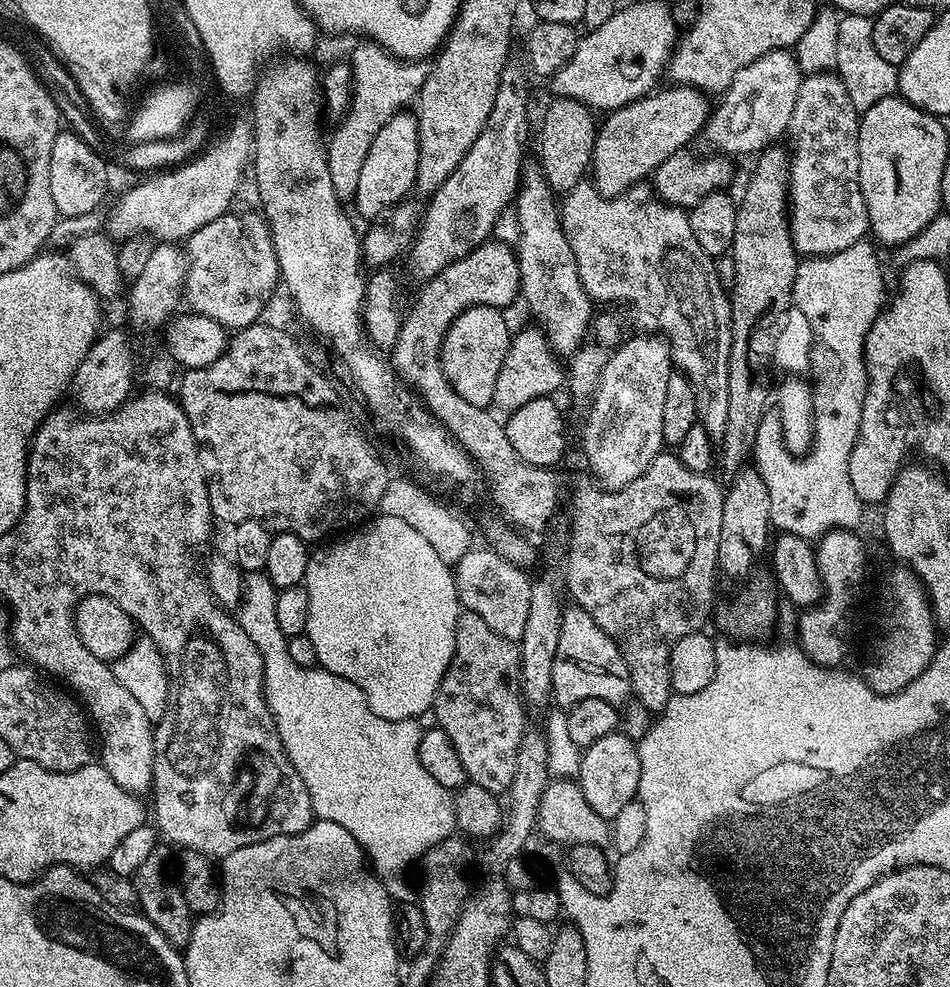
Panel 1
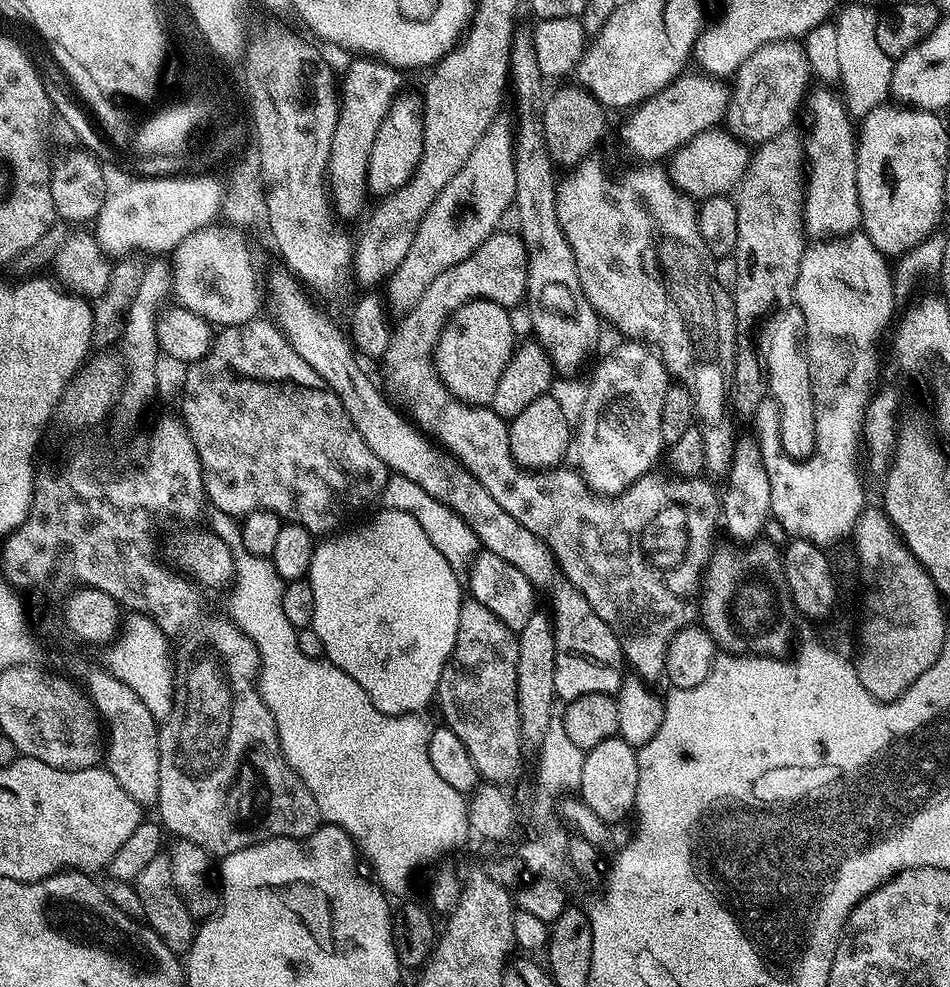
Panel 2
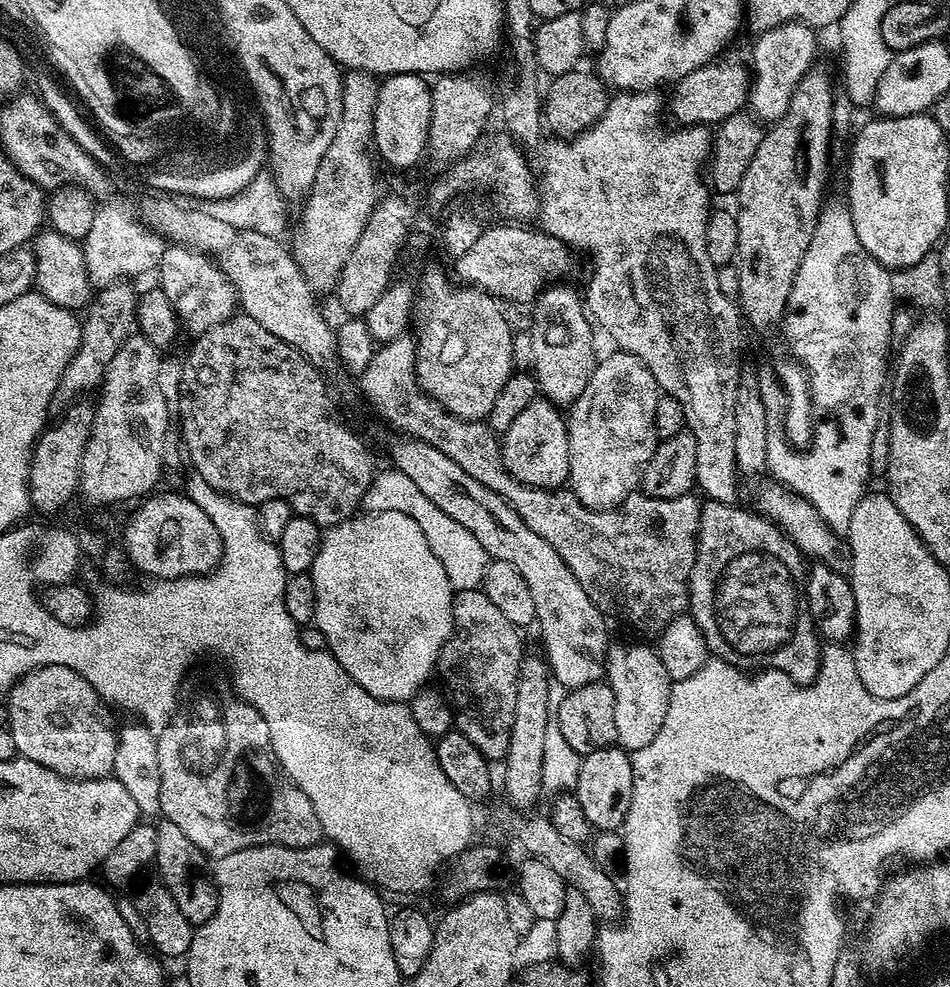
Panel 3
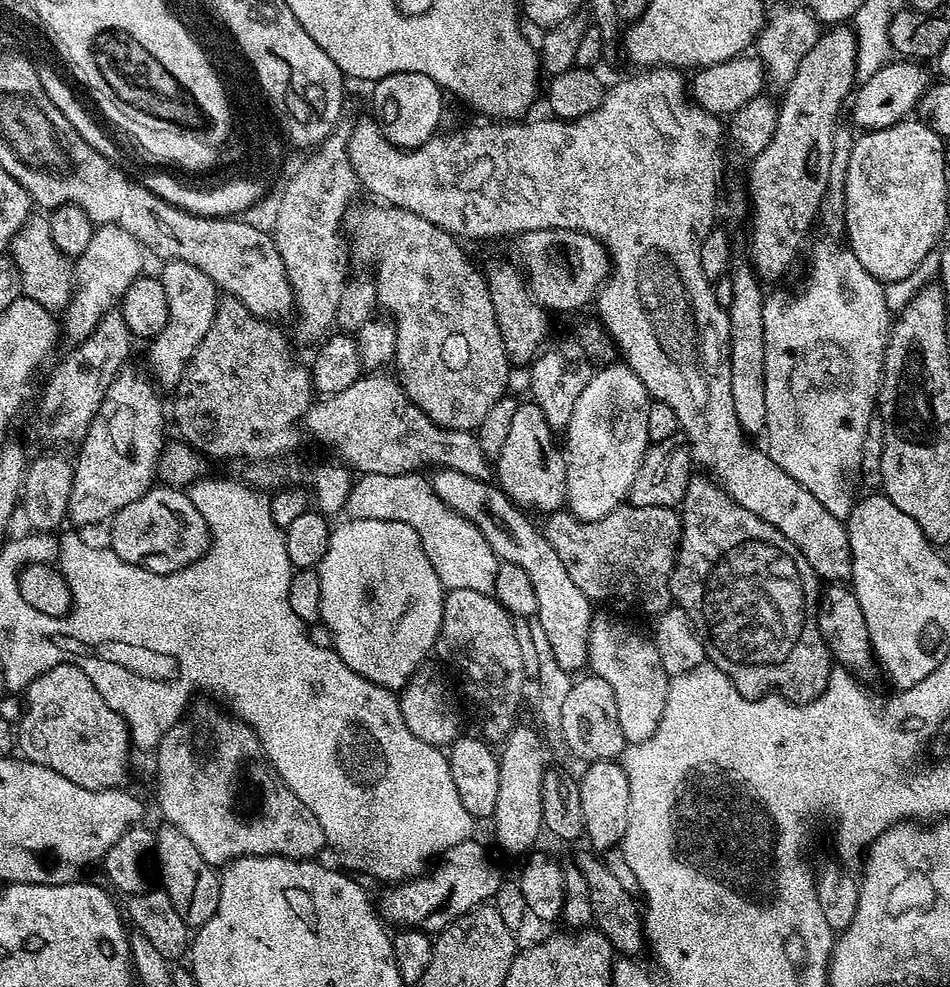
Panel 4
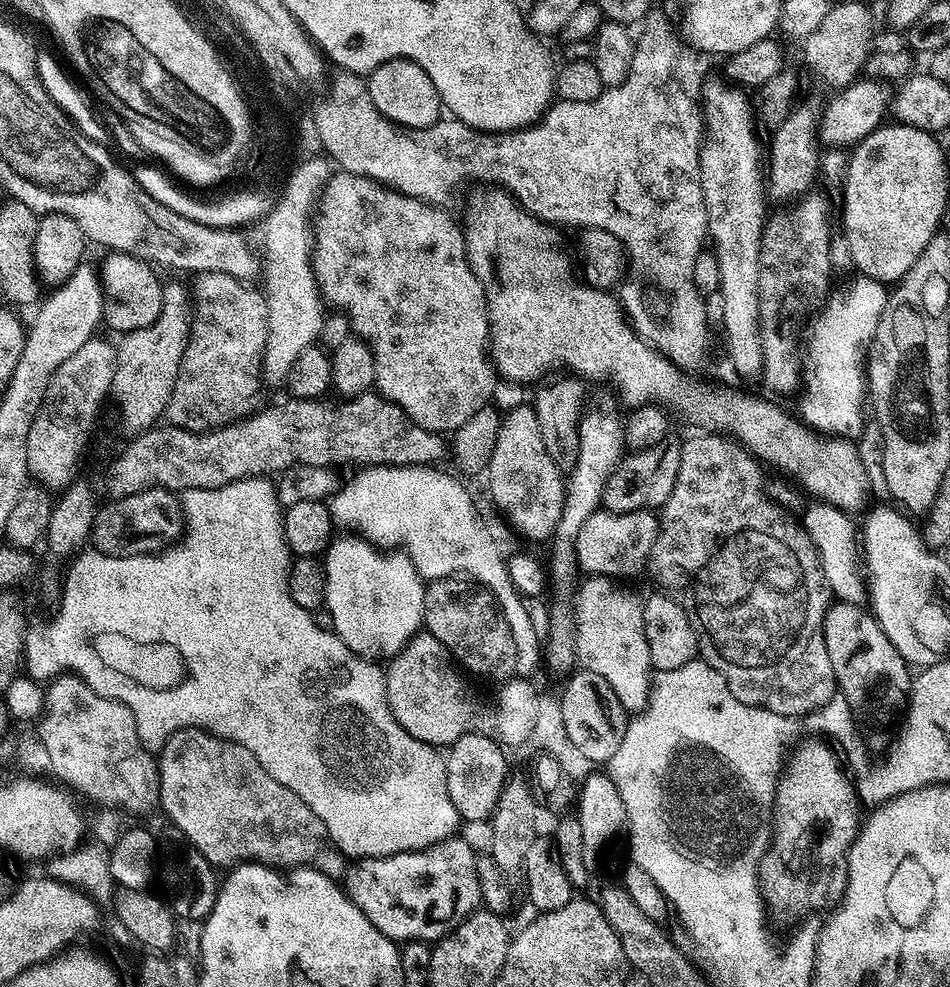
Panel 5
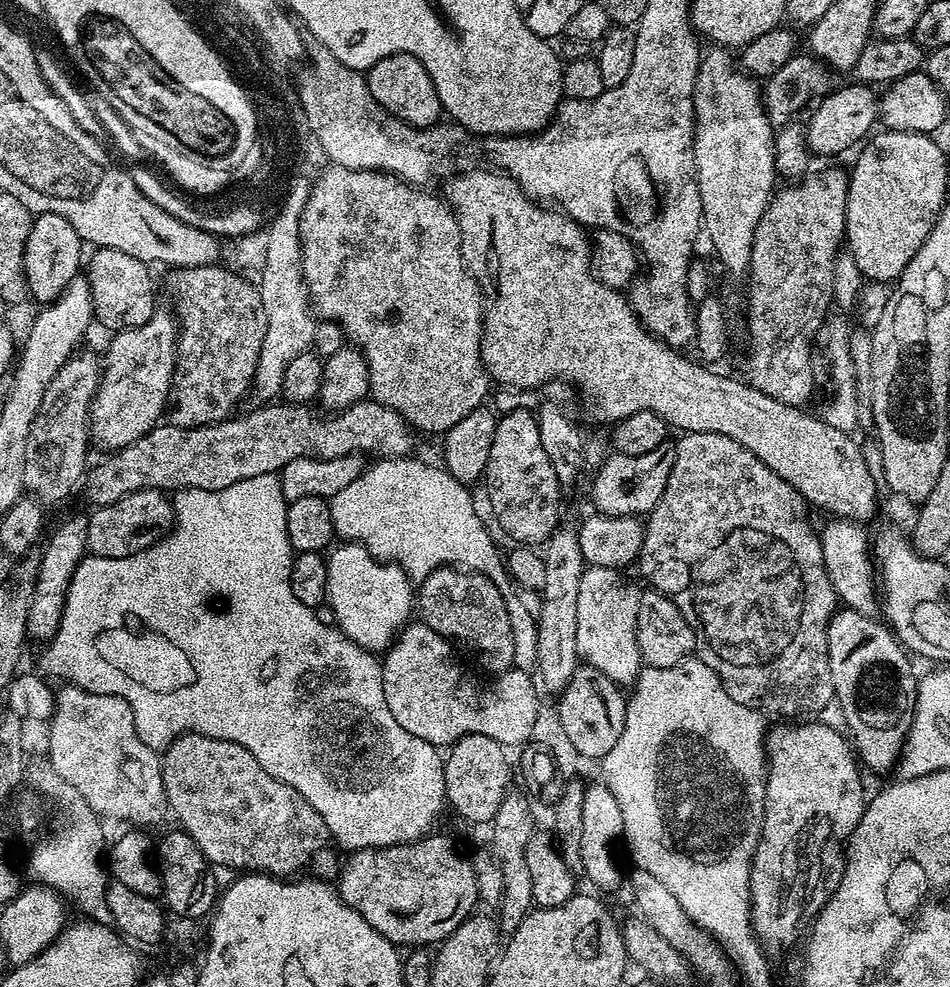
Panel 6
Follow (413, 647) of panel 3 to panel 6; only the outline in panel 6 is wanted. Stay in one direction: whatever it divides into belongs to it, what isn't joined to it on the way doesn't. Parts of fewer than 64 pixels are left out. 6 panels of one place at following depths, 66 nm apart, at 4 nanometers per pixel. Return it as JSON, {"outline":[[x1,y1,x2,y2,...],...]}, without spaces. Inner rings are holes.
{"outline":[[344,542,341,548,333,547,328,562,327,607,332,607,336,615,335,627,355,642,359,648,365,648,369,654,383,654,392,646,393,640,400,635,400,629,414,616,414,584,399,564,385,562,371,556,358,542]]}

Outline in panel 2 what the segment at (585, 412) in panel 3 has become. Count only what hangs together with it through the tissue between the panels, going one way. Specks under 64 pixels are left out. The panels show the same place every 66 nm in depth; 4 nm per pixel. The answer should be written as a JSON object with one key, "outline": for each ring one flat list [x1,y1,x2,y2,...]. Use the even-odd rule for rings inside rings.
{"outline":[[620,342,617,348,612,348,604,356,604,361,597,366,592,372,592,381,588,384,588,393,584,396,584,405,580,408,580,421,574,424,574,456,576,452,576,464,580,477,583,478,585,484,592,489,593,492,601,496,616,496,619,492,624,492,629,488,635,480,649,475,653,471,652,468,656,464,656,459,661,459,662,453,666,446,662,442,662,401,666,399,666,390,670,386,670,377,664,369,664,363,660,361,660,357,649,345,643,342]]}

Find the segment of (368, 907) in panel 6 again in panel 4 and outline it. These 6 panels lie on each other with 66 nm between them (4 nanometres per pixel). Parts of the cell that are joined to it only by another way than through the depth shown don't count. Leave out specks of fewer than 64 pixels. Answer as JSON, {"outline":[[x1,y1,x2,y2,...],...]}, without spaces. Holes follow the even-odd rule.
{"outline":[[476,838,463,840,458,842,458,846,447,849,436,866,433,872,425,871,385,887,388,889,385,890,380,904,378,900,381,917,388,922,393,920,396,926,421,928,423,932,439,934,471,908,491,901,502,882,499,866,488,860,487,850]]}

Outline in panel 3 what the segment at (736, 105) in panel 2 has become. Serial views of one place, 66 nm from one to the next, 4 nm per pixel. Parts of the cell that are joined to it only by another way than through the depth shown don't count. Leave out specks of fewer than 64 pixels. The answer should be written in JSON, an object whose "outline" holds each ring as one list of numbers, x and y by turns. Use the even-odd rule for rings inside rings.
{"outline":[[791,20,755,37,756,45,752,48,750,63,752,91,748,93,747,107,756,120,775,122,782,118,782,114,786,114,786,106,790,106,790,98,794,98,798,82,802,82,804,75,811,72,817,63,816,36,817,29,798,20]]}

